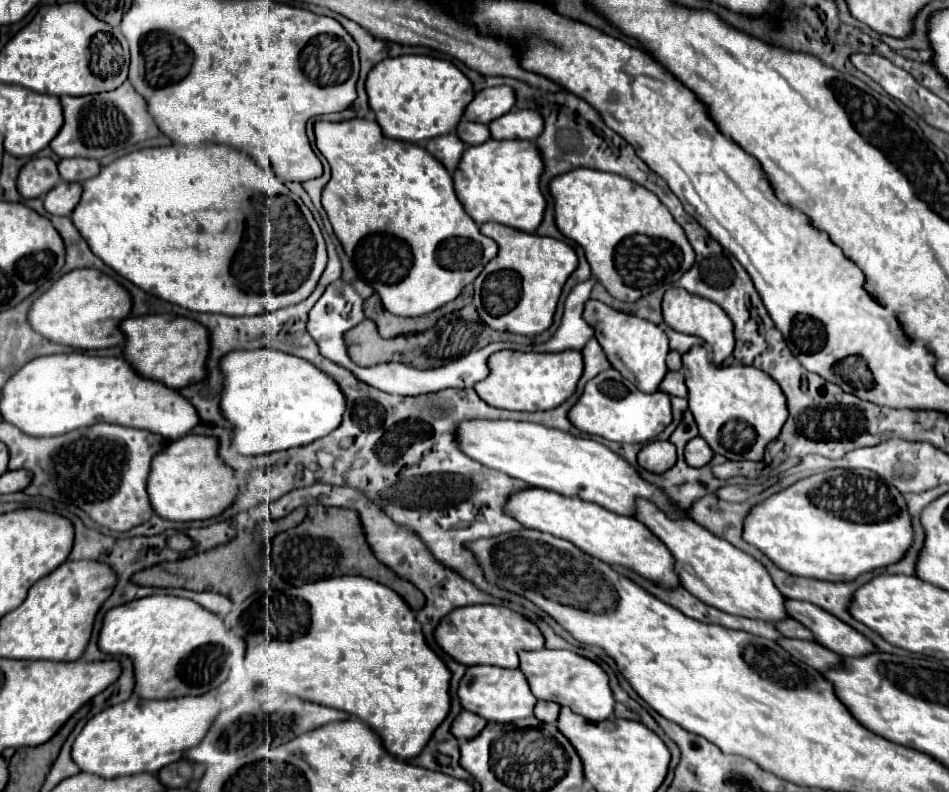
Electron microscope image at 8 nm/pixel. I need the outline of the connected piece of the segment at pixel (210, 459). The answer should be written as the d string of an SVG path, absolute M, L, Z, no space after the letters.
M186 435L152 459L148 495L154 511L170 521L202 521L226 511L240 493L240 477L218 455L218 439Z

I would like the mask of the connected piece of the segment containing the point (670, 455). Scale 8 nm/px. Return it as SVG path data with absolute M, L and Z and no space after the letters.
M670 441L646 443L638 453L638 465L652 473L668 471L670 467L674 467L676 459L678 459L676 447Z

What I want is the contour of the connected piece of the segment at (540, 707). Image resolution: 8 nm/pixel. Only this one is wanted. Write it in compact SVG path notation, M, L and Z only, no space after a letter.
M538 701L534 711L534 715L538 719L544 719L544 723L556 723L558 713L560 713L560 705L556 705L554 701Z

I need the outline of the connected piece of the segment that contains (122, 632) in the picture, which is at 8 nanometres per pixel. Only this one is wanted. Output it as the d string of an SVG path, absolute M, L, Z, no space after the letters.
M150 595L110 609L98 645L104 653L132 657L136 693L144 699L204 695L224 683L232 663L246 653L244 639L234 637L216 613L172 595Z

